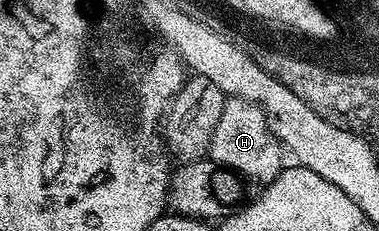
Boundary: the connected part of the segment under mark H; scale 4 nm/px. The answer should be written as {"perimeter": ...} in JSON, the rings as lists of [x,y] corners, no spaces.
{"perimeter":[[[228,98],[225,102],[221,122],[213,130],[209,156],[216,164],[232,168],[248,181],[256,180],[259,186],[272,184],[285,167],[285,149],[276,138],[267,113],[253,101],[238,98]]]}

